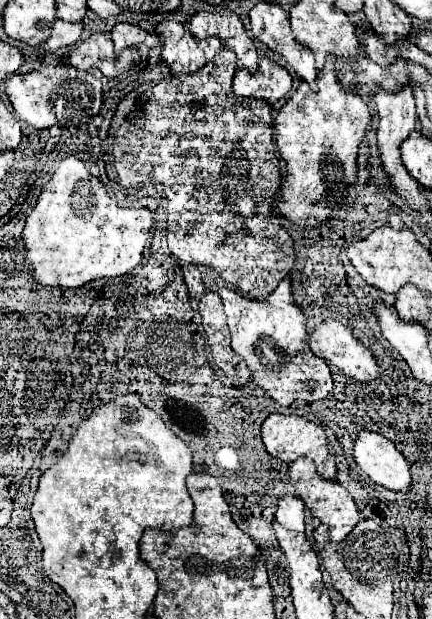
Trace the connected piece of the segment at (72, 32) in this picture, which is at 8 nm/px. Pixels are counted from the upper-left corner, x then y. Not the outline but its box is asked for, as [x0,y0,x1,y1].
[43,19,83,53]

